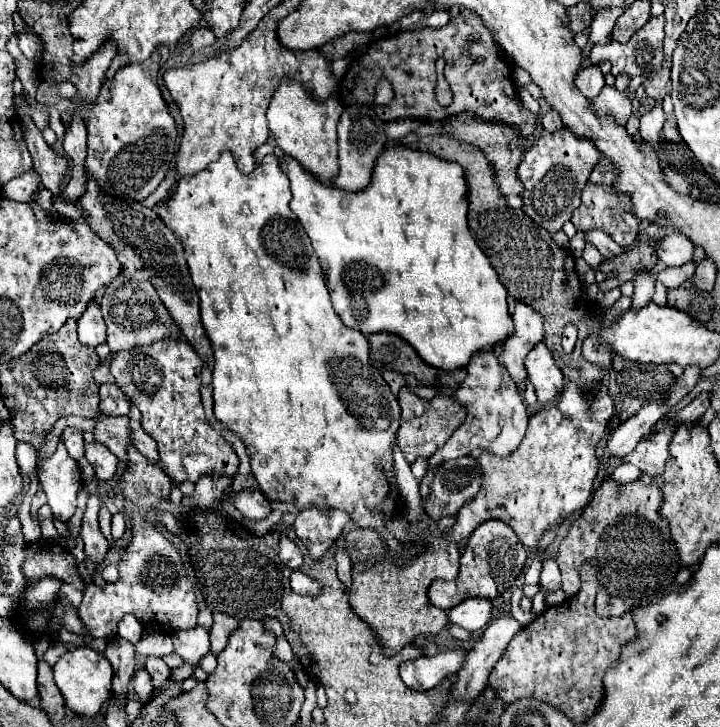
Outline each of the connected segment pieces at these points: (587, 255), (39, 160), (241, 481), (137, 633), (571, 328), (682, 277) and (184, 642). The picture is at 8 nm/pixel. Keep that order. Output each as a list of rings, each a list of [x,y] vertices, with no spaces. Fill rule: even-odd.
[[[585,246],[585,250],[583,250],[583,260],[591,266],[591,268],[597,268],[601,262],[603,262],[603,258],[599,256],[599,250],[595,248],[595,246]]]
[[[31,120],[23,122],[23,136],[25,136],[27,148],[33,156],[33,168],[41,176],[41,184],[47,190],[51,190],[53,200],[61,198],[61,194],[63,194],[61,182],[69,170],[67,160],[53,152],[53,148],[43,140],[41,130],[35,124],[31,124]]]
[[[241,452],[239,460],[241,460],[241,466],[239,466],[238,473],[235,474],[233,482],[229,486],[230,489],[236,492],[256,486],[256,481],[251,473],[251,466],[249,466],[249,460],[247,460],[247,452]]]
[[[125,616],[119,622],[119,636],[131,644],[137,644],[143,636],[143,626],[133,616]]]
[[[567,324],[563,330],[562,348],[566,353],[571,353],[578,339],[578,329],[574,324]]]
[[[687,262],[683,266],[677,266],[677,268],[659,268],[655,278],[659,282],[665,284],[665,288],[677,288],[681,286],[687,278],[691,278],[695,274],[695,264],[693,262]]]
[[[201,626],[175,632],[171,640],[175,644],[175,654],[179,654],[191,666],[197,666],[199,660],[209,652],[209,632]]]

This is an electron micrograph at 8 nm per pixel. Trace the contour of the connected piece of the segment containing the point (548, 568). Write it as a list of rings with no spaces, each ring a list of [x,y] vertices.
[[[553,558],[543,560],[543,570],[541,570],[541,588],[555,592],[561,588],[561,578],[559,578],[559,568]]]

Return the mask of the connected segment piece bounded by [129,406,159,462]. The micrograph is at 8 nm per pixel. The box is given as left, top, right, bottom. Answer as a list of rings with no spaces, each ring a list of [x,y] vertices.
[[[131,406],[131,410],[129,410],[129,420],[131,420],[131,424],[129,424],[131,444],[133,444],[143,456],[147,456],[149,460],[159,462],[159,452],[157,452],[157,448],[155,448],[155,442],[153,442],[151,436],[147,436],[147,434],[143,432],[143,428],[141,428],[141,412],[137,410],[137,406]]]

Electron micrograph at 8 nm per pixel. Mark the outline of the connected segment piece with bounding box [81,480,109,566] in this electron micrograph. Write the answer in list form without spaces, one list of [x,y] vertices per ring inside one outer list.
[[[97,480],[85,482],[85,488],[89,492],[89,502],[87,502],[87,510],[85,510],[85,516],[83,516],[81,538],[85,542],[85,556],[95,566],[99,566],[105,560],[105,554],[109,550],[109,542],[101,534],[99,522],[97,522],[97,512],[101,508],[101,500],[99,500],[99,492],[97,492]]]

